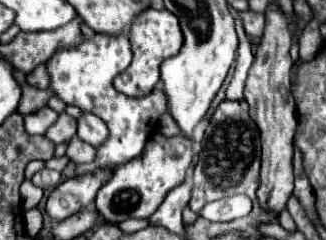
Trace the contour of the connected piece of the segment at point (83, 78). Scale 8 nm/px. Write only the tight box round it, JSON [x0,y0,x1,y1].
[46,32,166,176]

